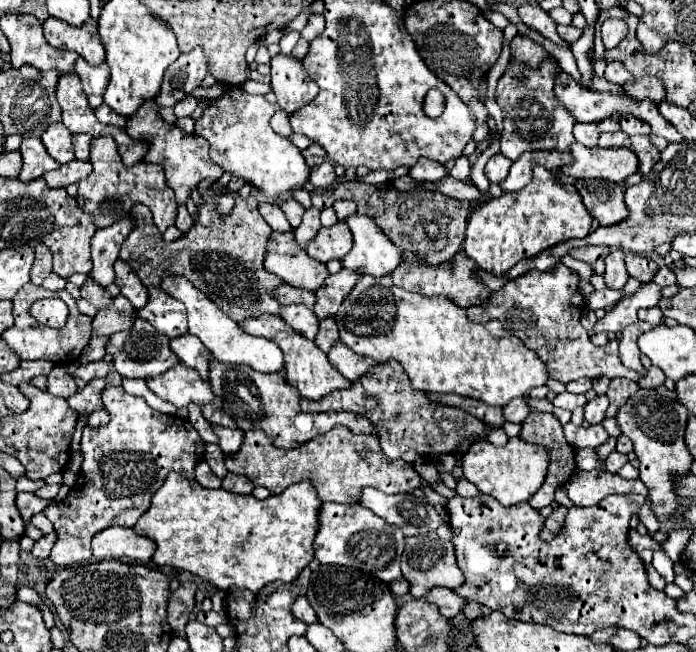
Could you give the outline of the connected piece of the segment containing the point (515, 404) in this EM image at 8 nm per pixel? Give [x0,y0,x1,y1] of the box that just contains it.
[502,398,530,424]

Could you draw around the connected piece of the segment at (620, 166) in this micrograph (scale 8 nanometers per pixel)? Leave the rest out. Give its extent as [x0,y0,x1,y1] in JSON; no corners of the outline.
[560,142,638,184]

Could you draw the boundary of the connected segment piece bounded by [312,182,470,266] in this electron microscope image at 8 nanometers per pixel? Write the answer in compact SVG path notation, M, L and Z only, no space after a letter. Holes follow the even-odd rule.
M340 182L336 188L330 190L314 190L312 192L312 204L316 208L328 208L336 200L356 200L358 214L366 214L376 220L376 224L382 228L382 232L400 248L402 252L418 252L430 266L438 266L460 250L466 230L466 218L470 214L470 202L458 202L444 198L442 194L428 194L424 188L416 188L412 192L396 190L392 184L364 184L364 182ZM424 220L436 220L438 224L438 236L434 240L426 240L426 232L422 222Z

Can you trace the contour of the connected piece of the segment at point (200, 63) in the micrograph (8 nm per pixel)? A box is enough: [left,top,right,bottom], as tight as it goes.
[154,48,208,106]

